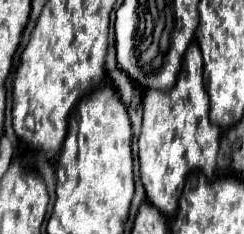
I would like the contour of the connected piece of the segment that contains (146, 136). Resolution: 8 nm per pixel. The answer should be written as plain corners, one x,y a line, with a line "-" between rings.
196,42
186,50
182,68
176,76
176,84
170,90
146,90
144,94
144,120
138,138
140,180
146,188
146,198
162,214
176,214
178,198
184,188
186,174
198,168
212,178
218,154
220,126
210,122
208,94
204,88
202,54

